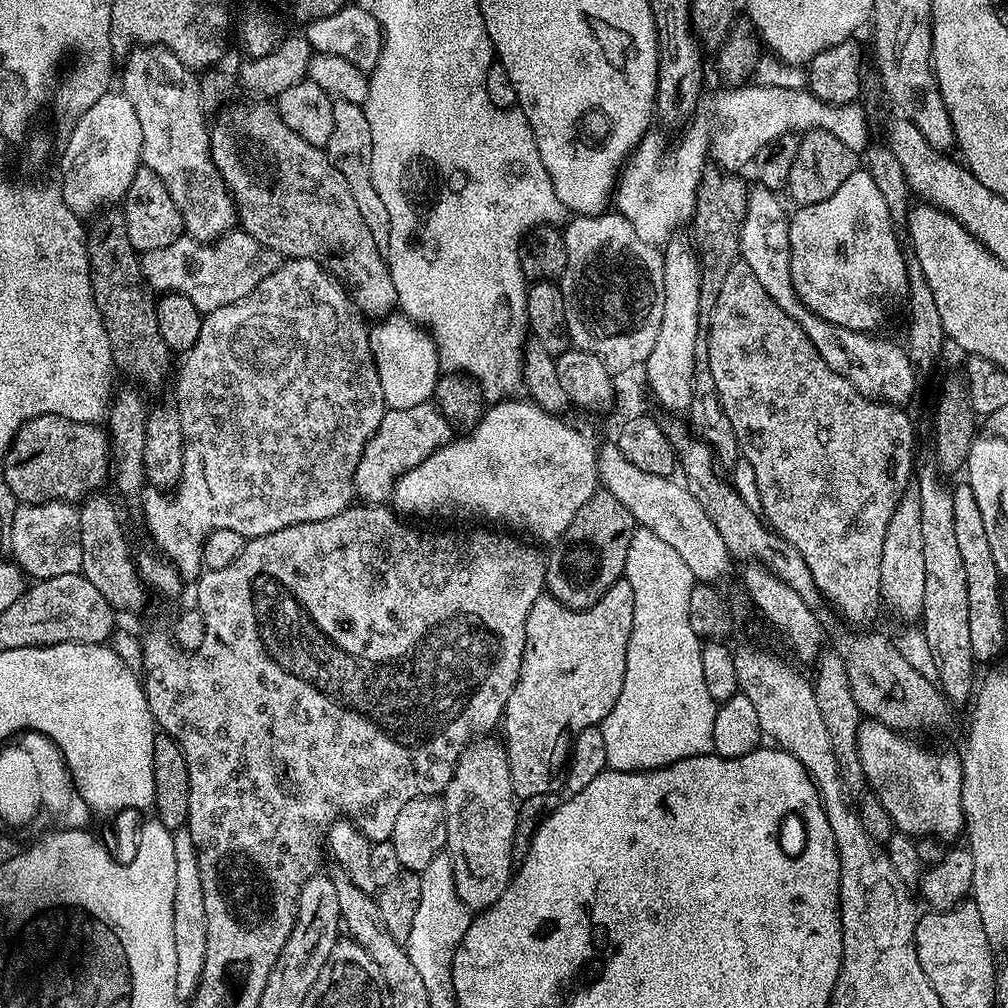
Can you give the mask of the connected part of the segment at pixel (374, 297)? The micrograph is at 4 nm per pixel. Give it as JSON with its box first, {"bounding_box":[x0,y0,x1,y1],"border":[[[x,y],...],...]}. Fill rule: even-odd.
{"bounding_box":[210,103,397,318],"border":[[[229,103],[215,117],[217,120],[216,124],[214,120],[211,125],[210,139],[212,161],[224,179],[232,201],[236,203],[239,227],[262,247],[281,258],[313,260],[321,264],[324,271],[344,287],[348,297],[365,317],[383,318],[389,315],[397,303],[388,261],[378,242],[374,242],[374,234],[370,234],[370,226],[366,226],[358,210],[358,202],[354,202],[350,186],[346,186],[346,178],[342,178],[342,170],[333,166],[324,148],[315,148],[310,142],[298,138],[298,134],[294,134],[294,130],[282,122],[271,103],[234,103]]]}

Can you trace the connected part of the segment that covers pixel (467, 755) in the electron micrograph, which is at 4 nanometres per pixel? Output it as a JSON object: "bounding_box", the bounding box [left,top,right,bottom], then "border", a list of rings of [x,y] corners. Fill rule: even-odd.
{"bounding_box":[442,738,518,914],"border":[[[477,738],[468,745],[454,766],[454,774],[445,786],[442,799],[446,810],[446,851],[454,866],[454,886],[458,898],[473,914],[494,906],[498,898],[512,881],[514,865],[512,863],[512,843],[518,815],[518,797],[512,790],[512,775],[508,765],[508,751],[503,743],[496,744],[492,738]]]}

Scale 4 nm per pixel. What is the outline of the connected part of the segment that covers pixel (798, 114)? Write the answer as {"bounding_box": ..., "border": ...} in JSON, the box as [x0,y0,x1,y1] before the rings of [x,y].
{"bounding_box":[614,82,869,246],"border":[[[756,82],[747,86],[728,86],[723,90],[725,92],[716,92],[713,96],[701,96],[696,115],[683,129],[685,132],[680,145],[665,164],[664,140],[656,130],[649,130],[624,161],[624,167],[616,178],[614,208],[626,218],[626,222],[630,222],[630,226],[634,226],[642,242],[663,246],[679,233],[676,231],[683,224],[685,227],[691,221],[701,181],[696,172],[705,171],[704,163],[711,148],[724,164],[751,165],[762,146],[775,144],[781,136],[789,133],[803,134],[815,128],[834,134],[838,142],[858,154],[869,147],[868,120],[859,103],[824,104],[804,88],[779,88]]]}

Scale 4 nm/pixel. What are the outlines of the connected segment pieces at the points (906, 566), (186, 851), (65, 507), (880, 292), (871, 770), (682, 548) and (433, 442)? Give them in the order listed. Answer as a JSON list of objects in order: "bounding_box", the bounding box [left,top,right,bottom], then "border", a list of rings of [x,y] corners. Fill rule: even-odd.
[{"bounding_box":[880,490,926,622],"border":[[[909,490],[898,502],[894,514],[890,518],[890,526],[886,526],[886,538],[882,541],[882,566],[880,567],[880,595],[883,603],[888,603],[890,611],[902,620],[916,622],[924,611],[924,595],[926,594],[926,561],[922,555],[922,506],[919,491]]]},{"bounding_box":[174,830,206,1002],"border":[[[180,830],[174,835],[174,951],[176,957],[176,975],[174,990],[181,1002],[191,1000],[200,984],[202,966],[206,962],[206,902],[202,898],[202,874],[198,870],[198,854],[188,831]]]},{"bounding_box":[7,500,82,581],"border":[[[62,500],[45,504],[20,504],[12,523],[7,525],[11,559],[33,581],[58,578],[58,574],[80,572],[82,566],[82,530],[78,530],[80,513],[77,505]]]},{"bounding_box":[788,170,908,333],"border":[[[858,170],[854,174],[850,174],[850,178],[846,178],[846,182],[842,182],[842,186],[838,186],[838,190],[834,190],[834,194],[830,194],[830,198],[826,198],[826,202],[818,202],[817,204],[806,204],[795,209],[791,213],[788,221],[788,233],[790,234],[790,278],[794,282],[794,290],[798,294],[798,298],[806,307],[826,322],[842,326],[846,330],[854,330],[855,332],[875,333],[875,328],[880,328],[888,320],[888,315],[895,310],[896,307],[905,303],[908,294],[908,263],[906,254],[900,250],[900,242],[896,238],[898,232],[897,225],[893,224],[890,218],[890,210],[886,206],[886,201],[882,199],[882,193],[879,192],[878,186],[874,183],[874,178],[870,178],[867,170]]]},{"bounding_box":[858,718,965,841],"border":[[[871,718],[861,723],[858,758],[862,762],[867,787],[871,795],[882,802],[886,814],[890,814],[895,831],[913,838],[928,838],[931,832],[936,832],[937,841],[959,841],[956,839],[959,836],[961,839],[965,831],[962,810],[964,765],[961,757],[952,752],[927,752],[912,740],[915,739]]]},{"bounding_box":[596,442,734,586],"border":[[[614,442],[599,445],[596,454],[596,475],[599,487],[605,492],[614,494],[614,498],[618,498],[618,502],[622,502],[626,510],[630,510],[639,527],[658,534],[658,538],[662,538],[666,546],[677,552],[682,562],[690,566],[693,577],[697,581],[716,586],[721,583],[719,580],[727,578],[728,571],[731,570],[732,564],[734,565],[734,558],[726,550],[726,542],[722,542],[722,534],[718,534],[714,522],[710,522],[710,514],[702,510],[698,498],[694,498],[694,494],[690,494],[690,490],[679,479],[676,481],[676,478],[646,474],[646,470],[638,470],[638,466],[634,466],[634,462],[627,461],[622,450]]]},{"bounding_box":[352,403,454,505],"border":[[[435,403],[410,406],[410,410],[385,411],[378,430],[362,450],[362,458],[358,462],[358,470],[352,479],[352,486],[357,497],[368,504],[383,505],[396,489],[396,483],[418,462],[426,462],[430,454],[434,454],[441,444],[453,439],[454,429],[448,420],[436,409]]]}]

